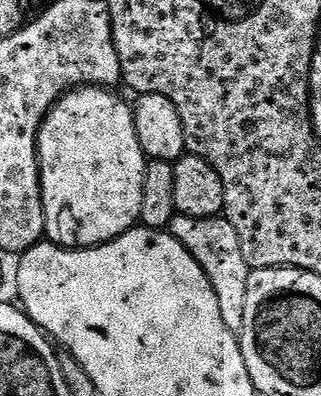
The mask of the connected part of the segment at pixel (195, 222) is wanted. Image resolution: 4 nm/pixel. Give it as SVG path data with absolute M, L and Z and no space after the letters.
M178 214L171 222L170 231L178 242L182 242L182 246L188 248L188 253L196 259L198 266L202 266L210 278L210 286L214 286L214 294L218 294L218 306L222 309L226 326L231 332L239 333L246 314L246 286L250 269L242 254L238 230L234 230L223 215L194 218Z

